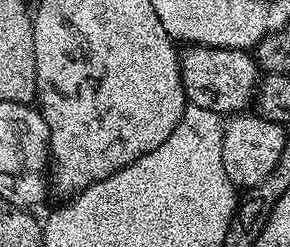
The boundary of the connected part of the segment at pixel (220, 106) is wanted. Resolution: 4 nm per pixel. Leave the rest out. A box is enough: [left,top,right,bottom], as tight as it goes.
[179,45,261,117]

